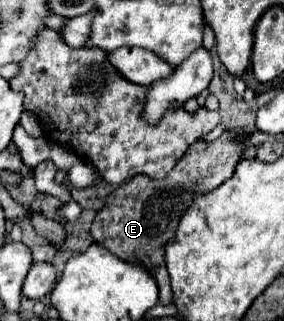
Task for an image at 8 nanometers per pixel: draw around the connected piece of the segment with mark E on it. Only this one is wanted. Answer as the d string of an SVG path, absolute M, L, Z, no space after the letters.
M239 129L225 131L215 141L197 141L187 149L187 155L163 179L137 175L121 185L107 197L107 205L95 215L91 237L95 243L107 247L111 253L125 261L141 261L159 285L159 303L171 303L171 281L165 267L165 245L175 237L181 215L193 203L195 195L205 195L217 189L223 181L233 177L235 167L251 147L251 135Z

